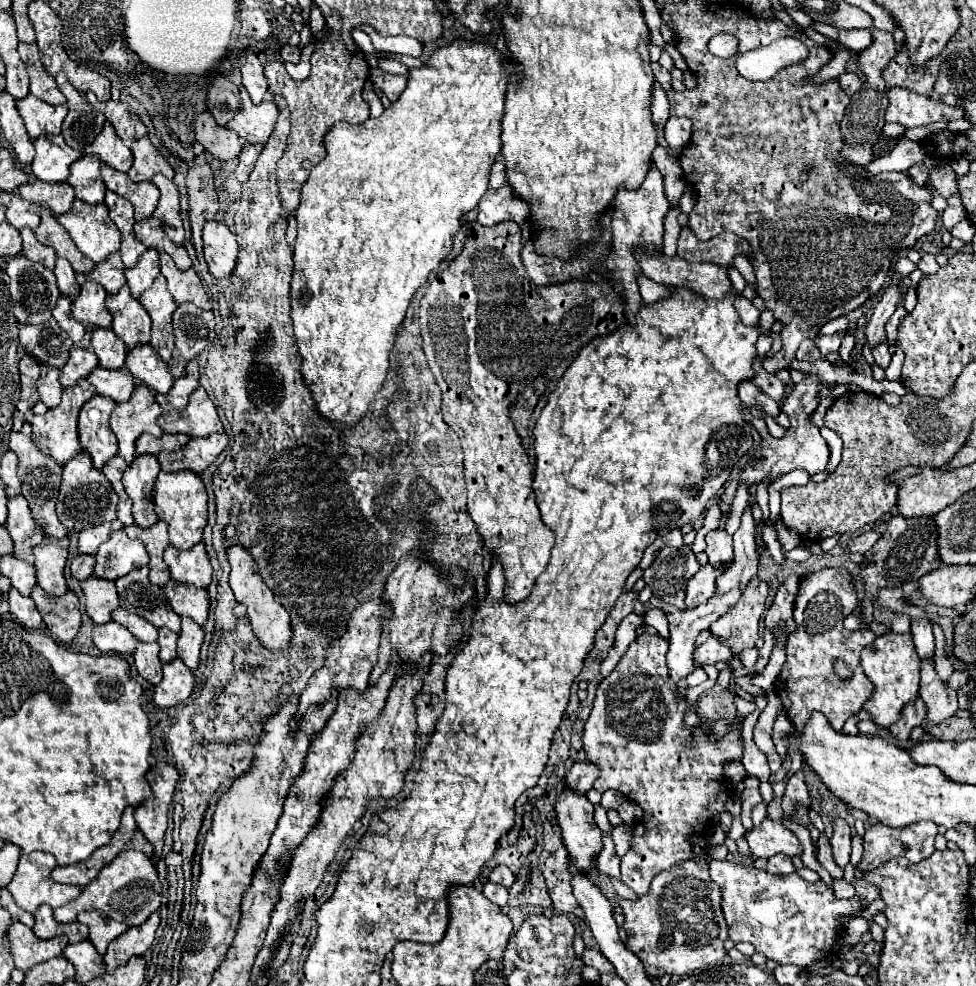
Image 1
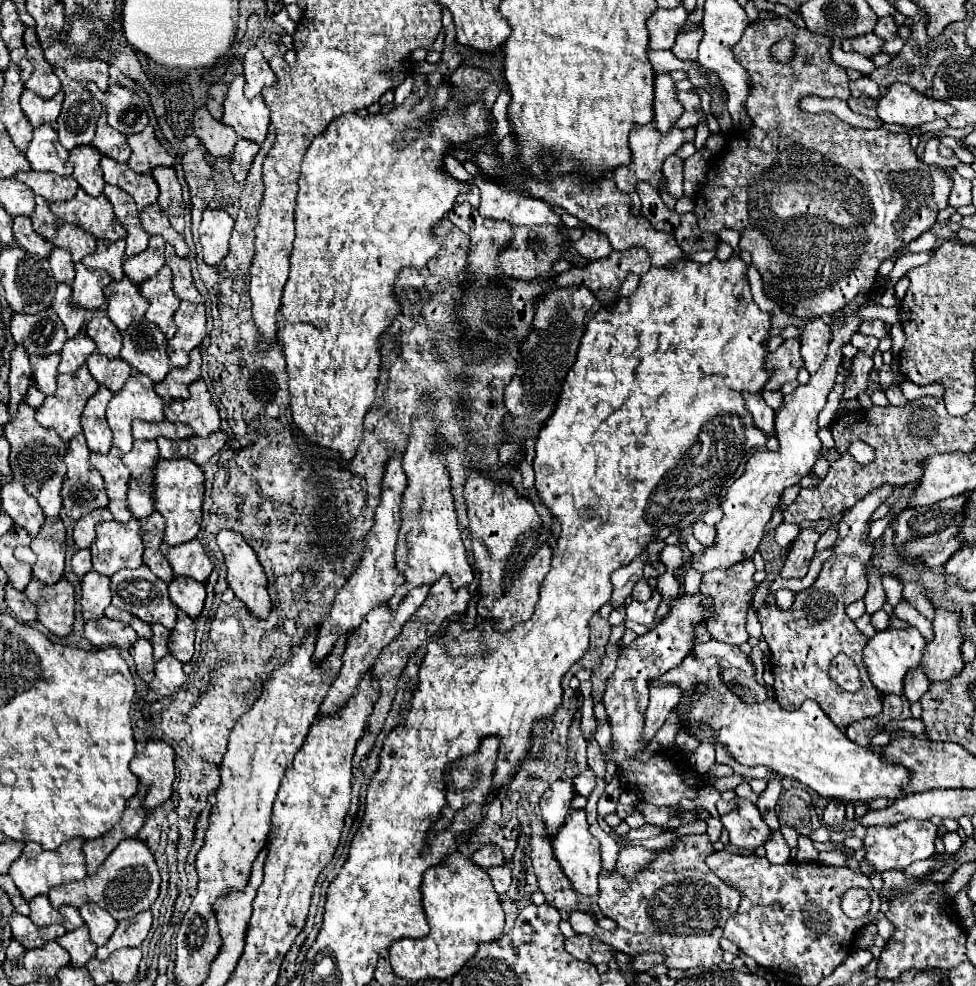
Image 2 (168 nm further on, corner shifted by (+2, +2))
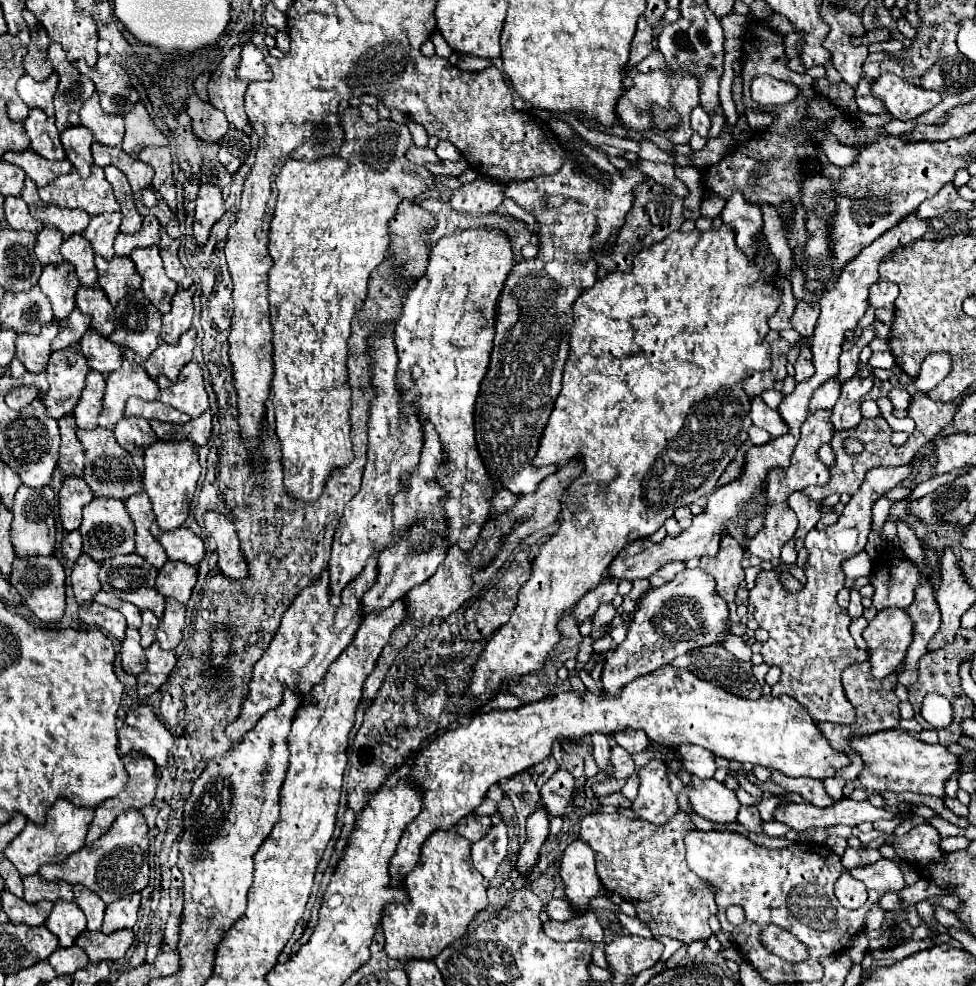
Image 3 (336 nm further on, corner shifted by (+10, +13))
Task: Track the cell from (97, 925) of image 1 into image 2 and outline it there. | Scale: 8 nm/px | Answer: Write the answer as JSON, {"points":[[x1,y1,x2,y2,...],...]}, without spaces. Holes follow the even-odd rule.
{"points":[[84,904,78,908,86,926,90,928,90,938,96,946,104,946,108,942,108,938,114,934,118,922,100,906,96,904]]}

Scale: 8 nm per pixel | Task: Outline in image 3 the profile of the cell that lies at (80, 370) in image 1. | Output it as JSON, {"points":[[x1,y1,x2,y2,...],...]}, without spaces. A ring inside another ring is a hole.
{"points":[[74,309,68,319,60,321,60,331,58,331,56,339,52,341,52,351,64,349,72,343,78,343,88,329,90,329,90,317,82,315,78,309]]}

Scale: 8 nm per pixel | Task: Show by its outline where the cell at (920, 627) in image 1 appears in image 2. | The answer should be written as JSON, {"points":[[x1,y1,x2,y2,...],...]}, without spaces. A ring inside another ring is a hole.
{"points":[[904,598,894,606,894,616,900,620,906,620,910,626,916,626,922,636,932,636,932,622,926,620,910,602,906,602]]}

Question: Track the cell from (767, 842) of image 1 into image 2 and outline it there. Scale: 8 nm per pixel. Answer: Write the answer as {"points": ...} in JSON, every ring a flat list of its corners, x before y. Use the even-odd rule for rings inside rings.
{"points":[[734,798,736,810,720,816,724,830,730,836,730,844,738,848,758,848,768,840,770,828,760,818,758,808,742,798]]}

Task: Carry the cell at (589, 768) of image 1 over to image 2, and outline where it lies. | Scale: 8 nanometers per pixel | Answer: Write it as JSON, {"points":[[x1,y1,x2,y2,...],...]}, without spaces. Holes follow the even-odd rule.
{"points":[[554,782,546,792,544,798,540,800,540,812,544,818,544,836,554,838,556,832,564,826,566,814,570,812,570,802,574,798,574,790,570,782]]}

